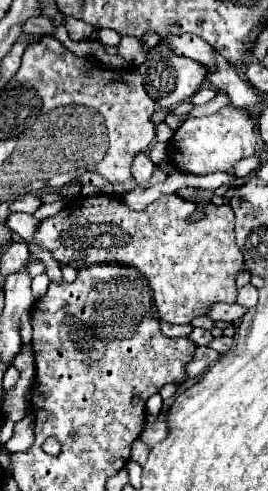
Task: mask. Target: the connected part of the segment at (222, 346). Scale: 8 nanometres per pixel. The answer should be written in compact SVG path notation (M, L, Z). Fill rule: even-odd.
M218 336L218 338L214 338L208 346L210 346L210 348L214 348L216 352L224 354L224 352L228 352L228 350L232 348L232 344L234 344L234 340L232 340L230 336Z

